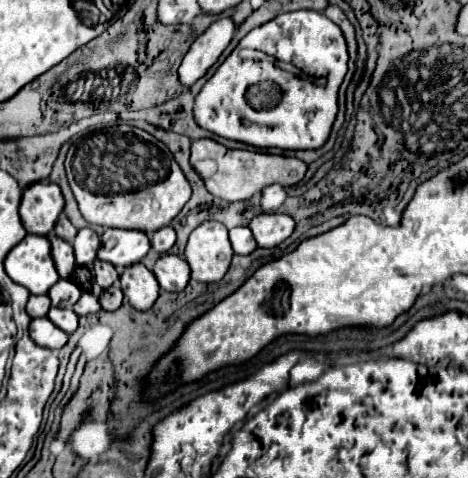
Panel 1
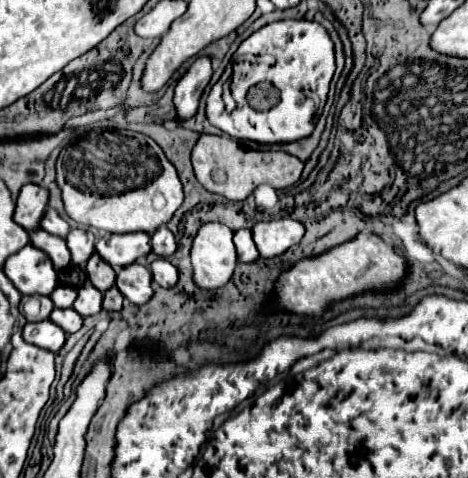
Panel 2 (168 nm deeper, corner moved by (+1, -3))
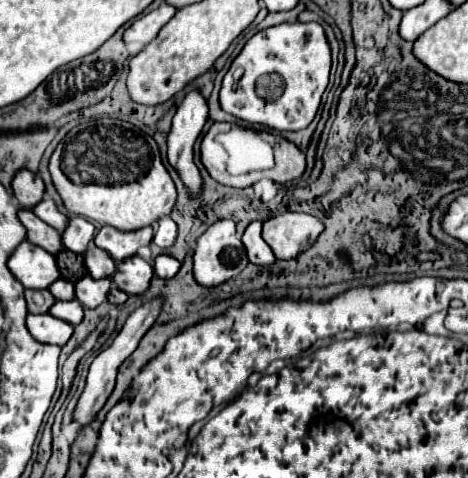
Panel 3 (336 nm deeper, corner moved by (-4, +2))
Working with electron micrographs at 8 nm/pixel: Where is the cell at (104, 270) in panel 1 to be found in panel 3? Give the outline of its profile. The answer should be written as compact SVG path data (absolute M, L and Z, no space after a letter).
M94 243L88 245L88 249L84 253L84 265L94 279L110 277L116 271L116 263L112 261L112 257L106 251L98 249Z

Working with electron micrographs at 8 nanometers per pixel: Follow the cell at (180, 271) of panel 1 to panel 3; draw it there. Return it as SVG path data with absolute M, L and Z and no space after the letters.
M158 255L154 261L154 273L160 279L172 279L180 269L180 263L170 255Z

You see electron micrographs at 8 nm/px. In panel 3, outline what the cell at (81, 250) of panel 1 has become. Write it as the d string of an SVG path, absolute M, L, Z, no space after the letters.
M72 215L68 219L66 229L62 231L62 245L74 253L84 253L88 243L94 239L96 235L96 227L78 215Z

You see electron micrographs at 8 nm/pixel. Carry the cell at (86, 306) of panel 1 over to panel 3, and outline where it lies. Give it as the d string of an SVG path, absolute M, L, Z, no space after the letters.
M84 275L80 281L74 283L74 295L84 307L98 307L100 303L106 301L106 295L110 291L110 277L104 279L92 279L90 275Z

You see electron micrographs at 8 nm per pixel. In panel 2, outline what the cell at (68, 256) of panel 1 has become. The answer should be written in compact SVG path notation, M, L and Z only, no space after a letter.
M35 230L29 236L31 236L31 244L37 246L39 250L43 250L51 258L57 272L71 264L71 254L69 254L69 248L67 248L63 238L53 236L53 234L45 232L45 230Z

